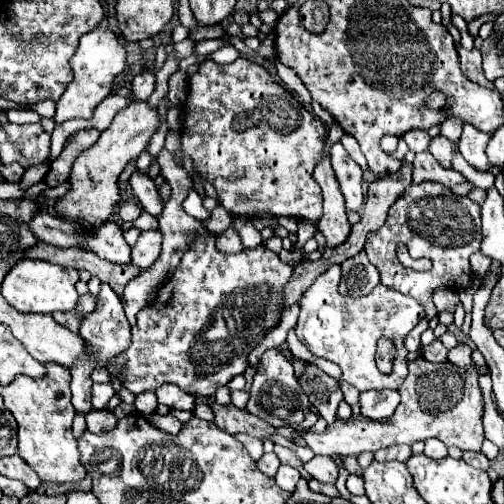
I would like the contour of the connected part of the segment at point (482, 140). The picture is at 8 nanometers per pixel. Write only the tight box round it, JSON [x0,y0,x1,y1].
[460,123,490,171]

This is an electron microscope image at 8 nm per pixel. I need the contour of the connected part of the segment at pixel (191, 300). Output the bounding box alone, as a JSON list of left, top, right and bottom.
[122,235,294,395]

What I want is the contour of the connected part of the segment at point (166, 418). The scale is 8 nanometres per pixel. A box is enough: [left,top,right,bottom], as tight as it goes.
[148,413,182,435]

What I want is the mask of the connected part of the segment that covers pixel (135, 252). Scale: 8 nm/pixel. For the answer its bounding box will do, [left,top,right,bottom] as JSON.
[132,231,162,271]

